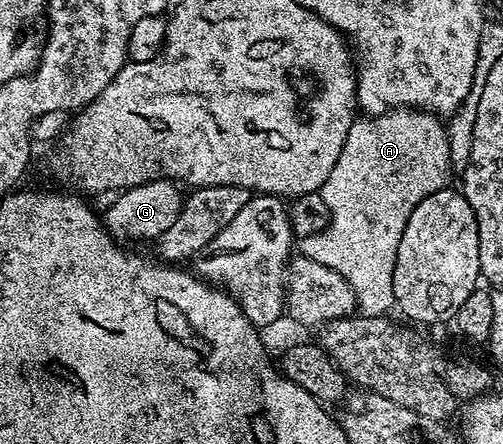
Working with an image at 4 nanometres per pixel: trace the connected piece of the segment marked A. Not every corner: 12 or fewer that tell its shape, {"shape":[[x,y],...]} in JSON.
{"shape":[[433,112],[359,117],[303,255],[365,315],[395,309],[400,236],[450,178]]}

